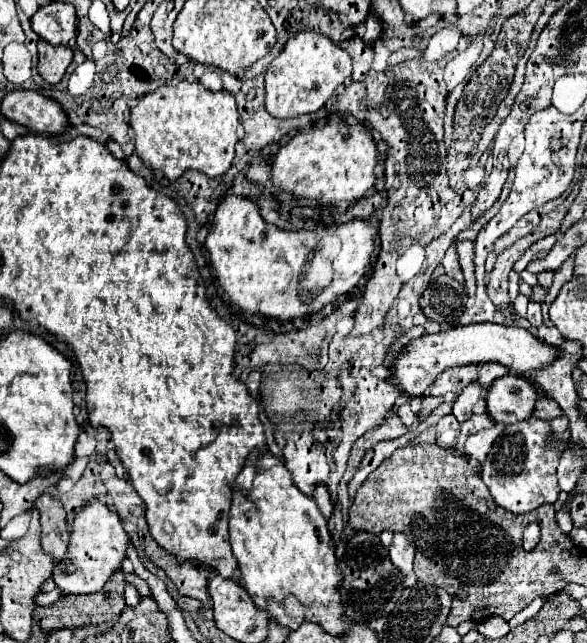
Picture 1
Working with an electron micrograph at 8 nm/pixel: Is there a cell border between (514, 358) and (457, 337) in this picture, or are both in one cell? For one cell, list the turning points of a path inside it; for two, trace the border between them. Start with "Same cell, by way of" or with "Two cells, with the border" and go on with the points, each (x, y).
Same cell, by way of (516, 354)

